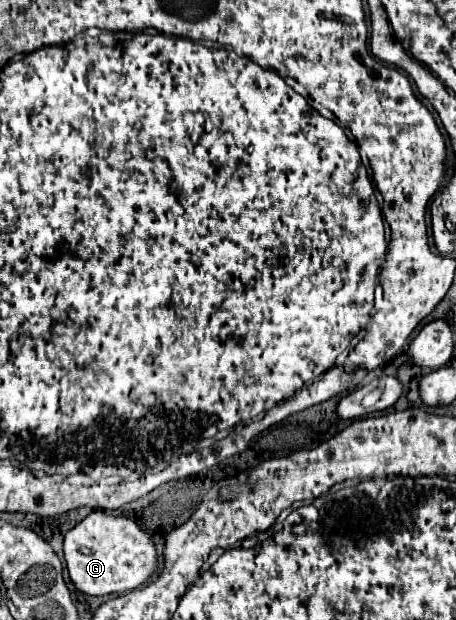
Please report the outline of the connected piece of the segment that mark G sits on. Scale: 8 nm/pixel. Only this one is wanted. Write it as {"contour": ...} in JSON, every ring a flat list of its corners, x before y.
{"contour":[[94,510,64,536,64,558,76,590,90,596,124,594,144,584,156,568,150,534,134,520]]}

